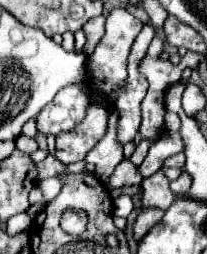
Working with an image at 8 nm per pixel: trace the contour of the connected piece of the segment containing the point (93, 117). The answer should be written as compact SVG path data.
M89 106L85 120L73 130L57 136L57 160L63 164L79 162L107 132L107 108Z

